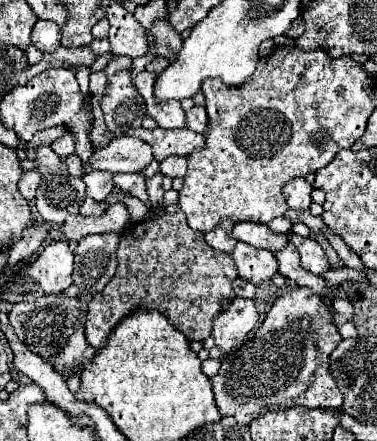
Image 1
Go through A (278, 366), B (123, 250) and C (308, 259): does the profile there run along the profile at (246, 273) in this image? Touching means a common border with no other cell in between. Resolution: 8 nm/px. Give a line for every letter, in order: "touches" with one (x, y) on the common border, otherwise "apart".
A: apart
B: touches (234, 265)
C: apart

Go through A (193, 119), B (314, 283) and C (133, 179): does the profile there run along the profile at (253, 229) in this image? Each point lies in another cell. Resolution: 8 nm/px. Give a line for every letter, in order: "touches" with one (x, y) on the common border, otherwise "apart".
A: apart
B: touches (282, 248)
C: apart

